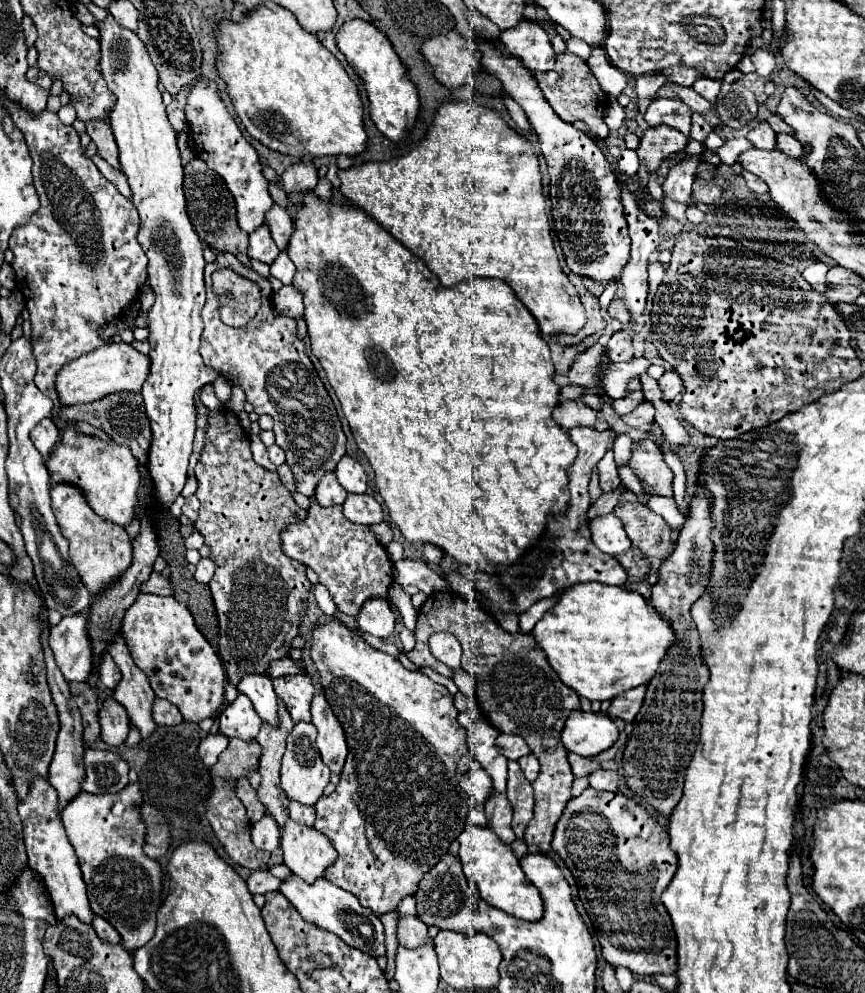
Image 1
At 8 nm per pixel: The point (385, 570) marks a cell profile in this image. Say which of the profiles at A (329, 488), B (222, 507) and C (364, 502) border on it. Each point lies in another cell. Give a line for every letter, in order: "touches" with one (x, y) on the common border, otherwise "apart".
A: touches (327, 506)
B: touches (280, 544)
C: touches (351, 520)

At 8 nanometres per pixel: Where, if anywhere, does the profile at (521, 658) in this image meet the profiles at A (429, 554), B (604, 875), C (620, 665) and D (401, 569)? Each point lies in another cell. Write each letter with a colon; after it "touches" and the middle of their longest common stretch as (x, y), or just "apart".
A: apart
B: touches (557, 822)
C: touches (551, 666)
D: touches (437, 591)

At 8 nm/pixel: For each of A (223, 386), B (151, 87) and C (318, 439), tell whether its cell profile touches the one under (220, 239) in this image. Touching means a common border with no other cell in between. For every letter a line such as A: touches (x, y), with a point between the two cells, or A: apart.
A: apart
B: touches (187, 211)
C: touches (233, 256)

